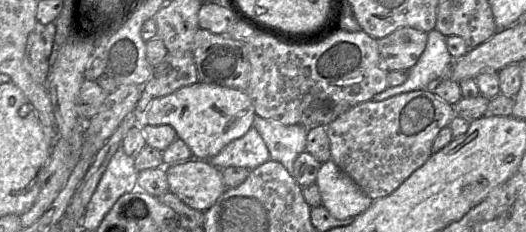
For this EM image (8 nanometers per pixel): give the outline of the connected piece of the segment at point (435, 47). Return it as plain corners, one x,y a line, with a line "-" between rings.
433,29
427,33
426,47
416,64
409,69
407,80
399,86
388,87
374,95
370,101
380,102
401,93
431,88
443,79
453,60
447,50
446,36

